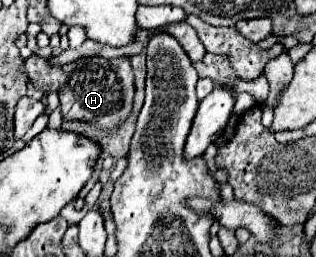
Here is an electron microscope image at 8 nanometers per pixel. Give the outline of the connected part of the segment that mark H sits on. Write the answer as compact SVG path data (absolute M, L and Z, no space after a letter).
M31 55L23 61L23 73L43 95L49 95L51 91L59 95L61 115L67 121L87 121L103 131L113 131L123 125L131 113L135 85L129 57L83 57L67 67L51 67L47 59Z

